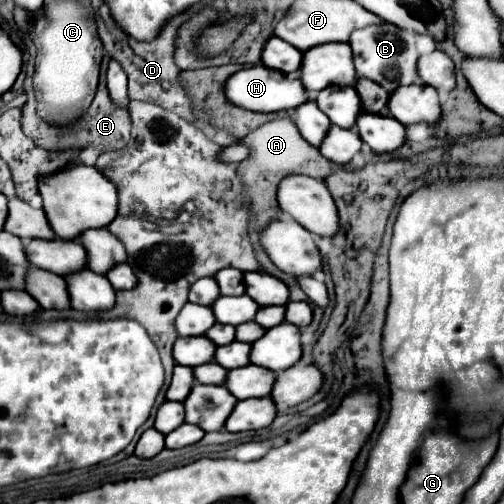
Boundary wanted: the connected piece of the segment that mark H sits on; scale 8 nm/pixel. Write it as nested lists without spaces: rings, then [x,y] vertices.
[[[265,65],[245,67],[245,69],[233,73],[225,81],[223,93],[231,105],[237,105],[247,111],[261,111],[261,113],[281,111],[281,109],[289,111],[289,109],[295,109],[297,105],[301,105],[303,101],[307,101],[307,91],[303,89],[303,85],[299,81],[299,73],[287,75],[287,73],[281,73],[275,69],[267,69]]]

